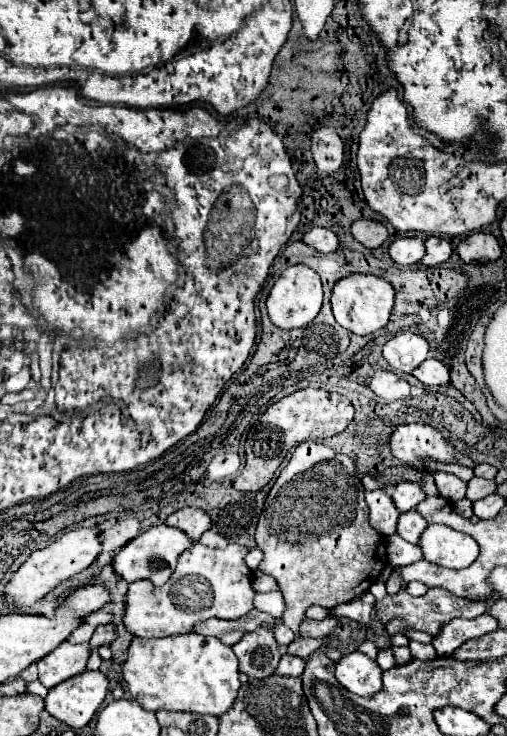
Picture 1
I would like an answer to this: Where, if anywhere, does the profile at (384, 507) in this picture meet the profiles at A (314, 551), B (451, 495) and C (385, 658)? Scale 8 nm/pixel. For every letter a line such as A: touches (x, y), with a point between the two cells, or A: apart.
A: touches (368, 517)
B: apart
C: apart

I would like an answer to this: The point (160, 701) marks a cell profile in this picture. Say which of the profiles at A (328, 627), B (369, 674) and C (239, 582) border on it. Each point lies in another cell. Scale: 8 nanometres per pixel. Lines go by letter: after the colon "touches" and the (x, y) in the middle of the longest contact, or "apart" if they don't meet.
A: apart
B: apart
C: touches (163, 636)

